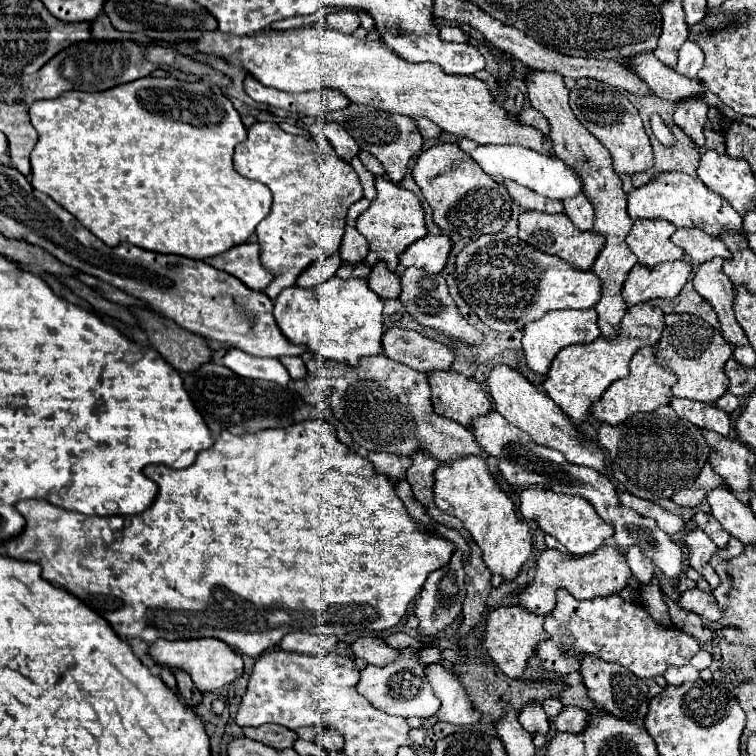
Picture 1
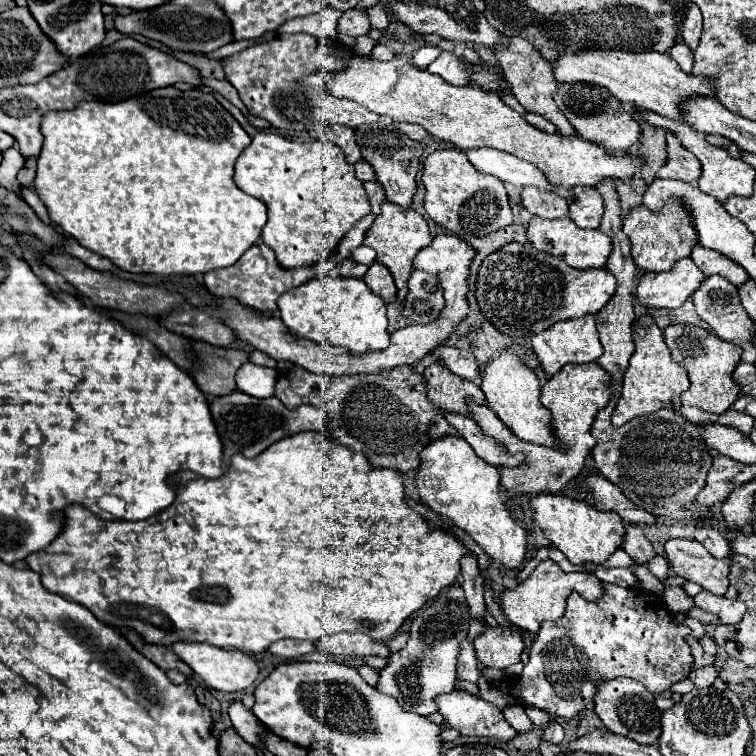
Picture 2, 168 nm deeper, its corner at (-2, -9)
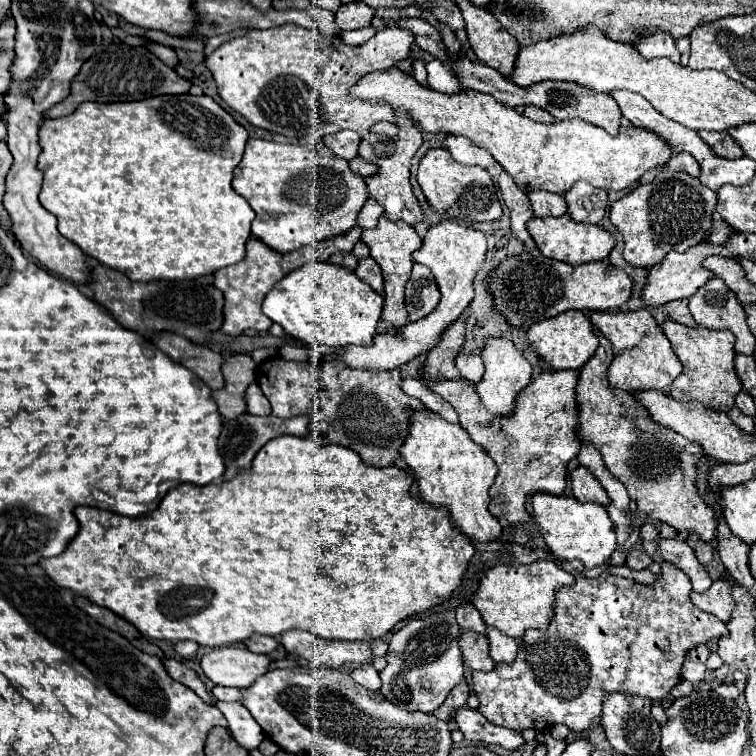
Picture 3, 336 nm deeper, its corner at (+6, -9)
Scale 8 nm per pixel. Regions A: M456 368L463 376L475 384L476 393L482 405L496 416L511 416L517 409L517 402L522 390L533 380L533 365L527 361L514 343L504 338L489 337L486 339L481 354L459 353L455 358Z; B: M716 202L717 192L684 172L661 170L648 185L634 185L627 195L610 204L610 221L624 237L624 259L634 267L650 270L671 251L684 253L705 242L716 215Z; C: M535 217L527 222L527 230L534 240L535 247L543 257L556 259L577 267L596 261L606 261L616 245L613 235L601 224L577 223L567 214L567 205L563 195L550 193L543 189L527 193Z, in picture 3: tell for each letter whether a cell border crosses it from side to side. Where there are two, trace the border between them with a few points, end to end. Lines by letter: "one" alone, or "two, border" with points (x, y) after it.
A: two, border (481, 354), (480, 359), (483, 373), (475, 384)
B: one
C: two, border (566, 214), (550, 216), (535, 217)

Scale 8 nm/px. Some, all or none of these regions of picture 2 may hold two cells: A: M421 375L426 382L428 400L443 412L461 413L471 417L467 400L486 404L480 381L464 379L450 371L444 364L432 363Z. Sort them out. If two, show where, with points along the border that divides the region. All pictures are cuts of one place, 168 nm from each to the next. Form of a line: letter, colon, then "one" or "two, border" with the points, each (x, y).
A: one

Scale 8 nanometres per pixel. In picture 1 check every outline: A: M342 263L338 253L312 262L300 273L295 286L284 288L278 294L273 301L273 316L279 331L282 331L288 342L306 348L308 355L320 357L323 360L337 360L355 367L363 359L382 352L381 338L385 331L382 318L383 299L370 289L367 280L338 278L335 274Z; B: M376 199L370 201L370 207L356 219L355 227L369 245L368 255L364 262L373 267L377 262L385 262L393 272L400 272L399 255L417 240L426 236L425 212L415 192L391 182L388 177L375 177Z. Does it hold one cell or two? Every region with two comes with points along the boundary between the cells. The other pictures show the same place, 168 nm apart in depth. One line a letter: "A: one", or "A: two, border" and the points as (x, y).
A: two, border (335, 275), (325, 279), (313, 288), (295, 285)
B: one

